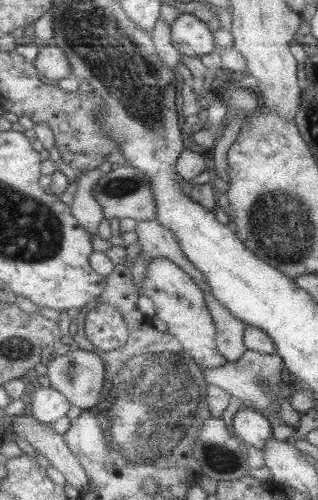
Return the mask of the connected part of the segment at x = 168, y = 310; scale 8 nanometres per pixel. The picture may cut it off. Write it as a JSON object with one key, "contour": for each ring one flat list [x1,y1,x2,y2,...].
{"contour":[[153,258,147,262,143,284,140,285,139,291,152,300,154,316,165,322,167,333,179,342,181,349,197,365,212,369,227,364,216,348,216,328,203,291,195,285,189,274,185,274,165,258]]}

